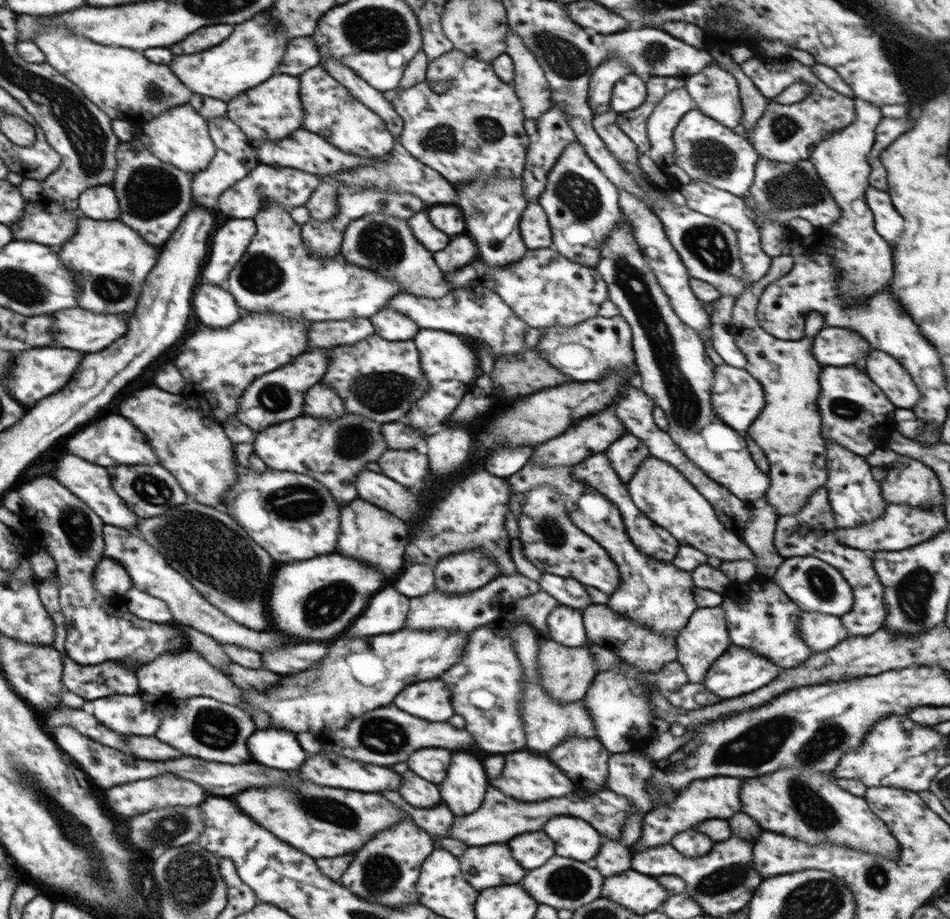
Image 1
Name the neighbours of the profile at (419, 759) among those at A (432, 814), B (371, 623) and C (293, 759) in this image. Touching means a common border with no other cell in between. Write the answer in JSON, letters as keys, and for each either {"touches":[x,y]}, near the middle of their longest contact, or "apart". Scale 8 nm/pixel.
{"A":"apart","B":"apart","C":"apart"}

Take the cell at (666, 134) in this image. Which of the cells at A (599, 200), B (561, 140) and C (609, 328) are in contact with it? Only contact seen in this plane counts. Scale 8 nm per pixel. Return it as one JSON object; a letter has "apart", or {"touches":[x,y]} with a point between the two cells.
{"A":"apart","B":"apart","C":"apart"}

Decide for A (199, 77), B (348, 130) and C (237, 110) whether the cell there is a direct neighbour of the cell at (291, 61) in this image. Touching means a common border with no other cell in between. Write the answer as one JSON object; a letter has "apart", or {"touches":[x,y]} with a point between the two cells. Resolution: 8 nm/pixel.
{"A":{"touches":[283,55]},"B":{"touches":[308,69]},"C":{"touches":[287,74]}}

